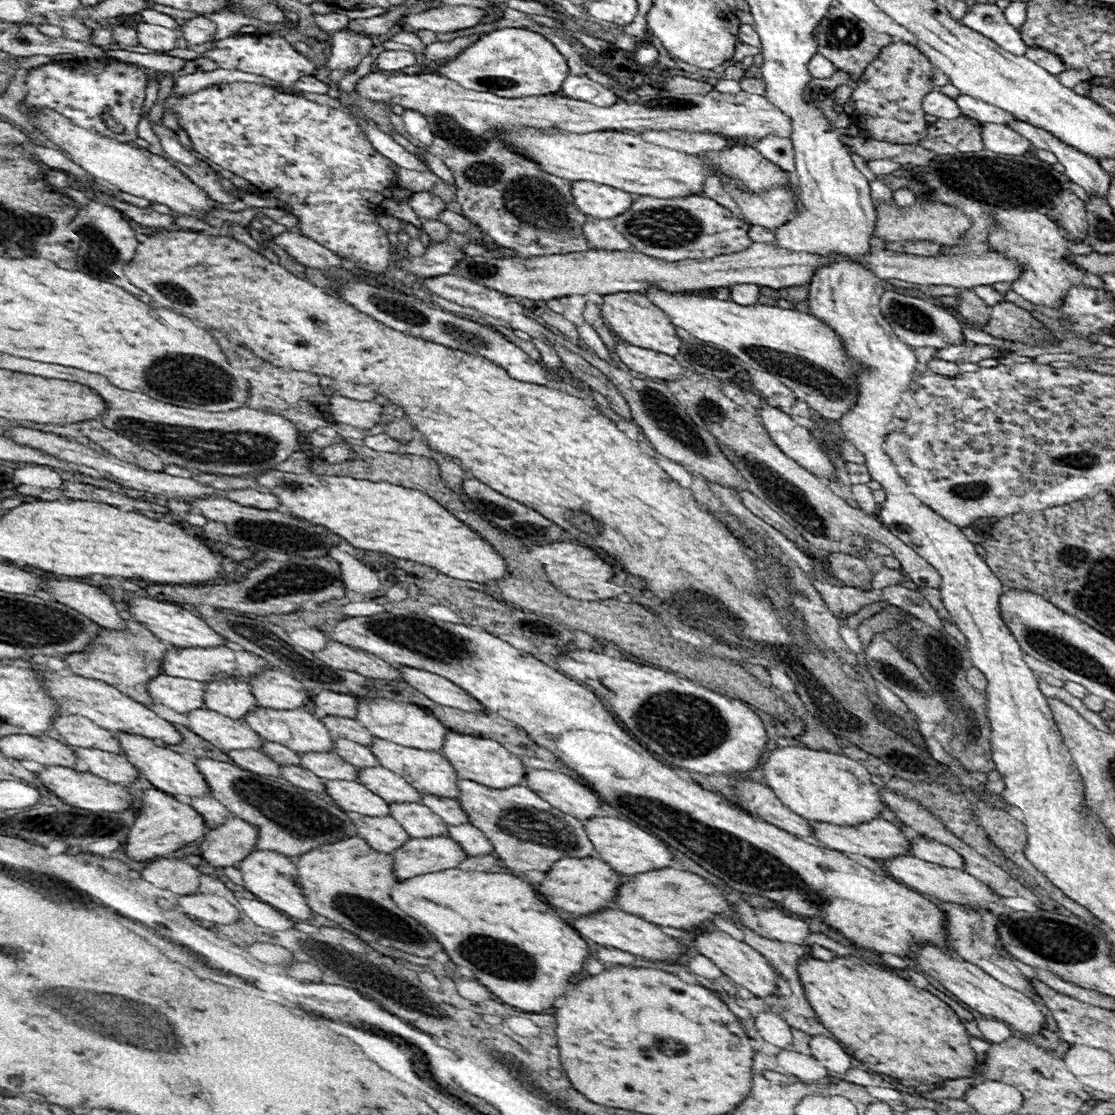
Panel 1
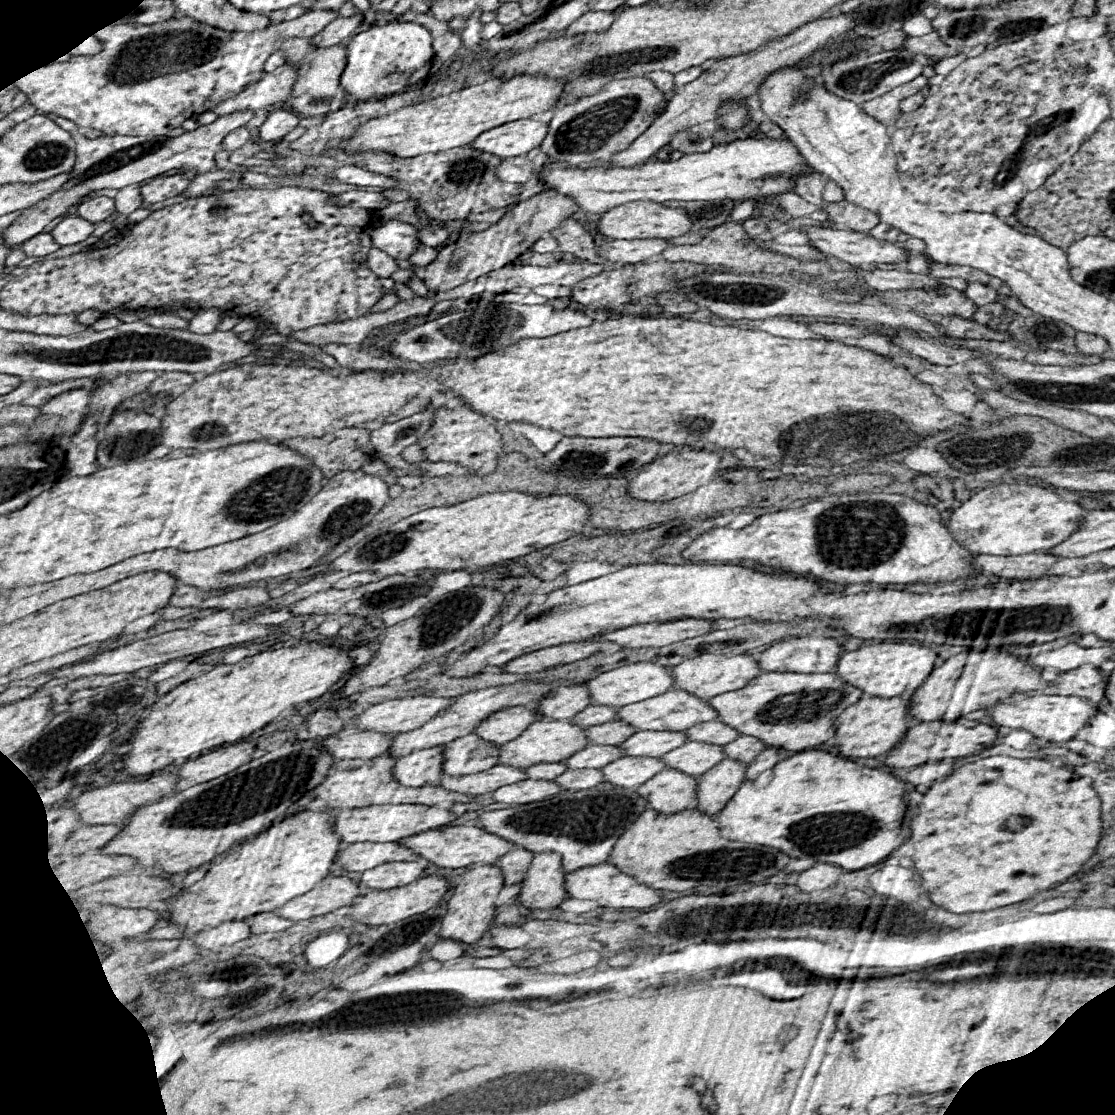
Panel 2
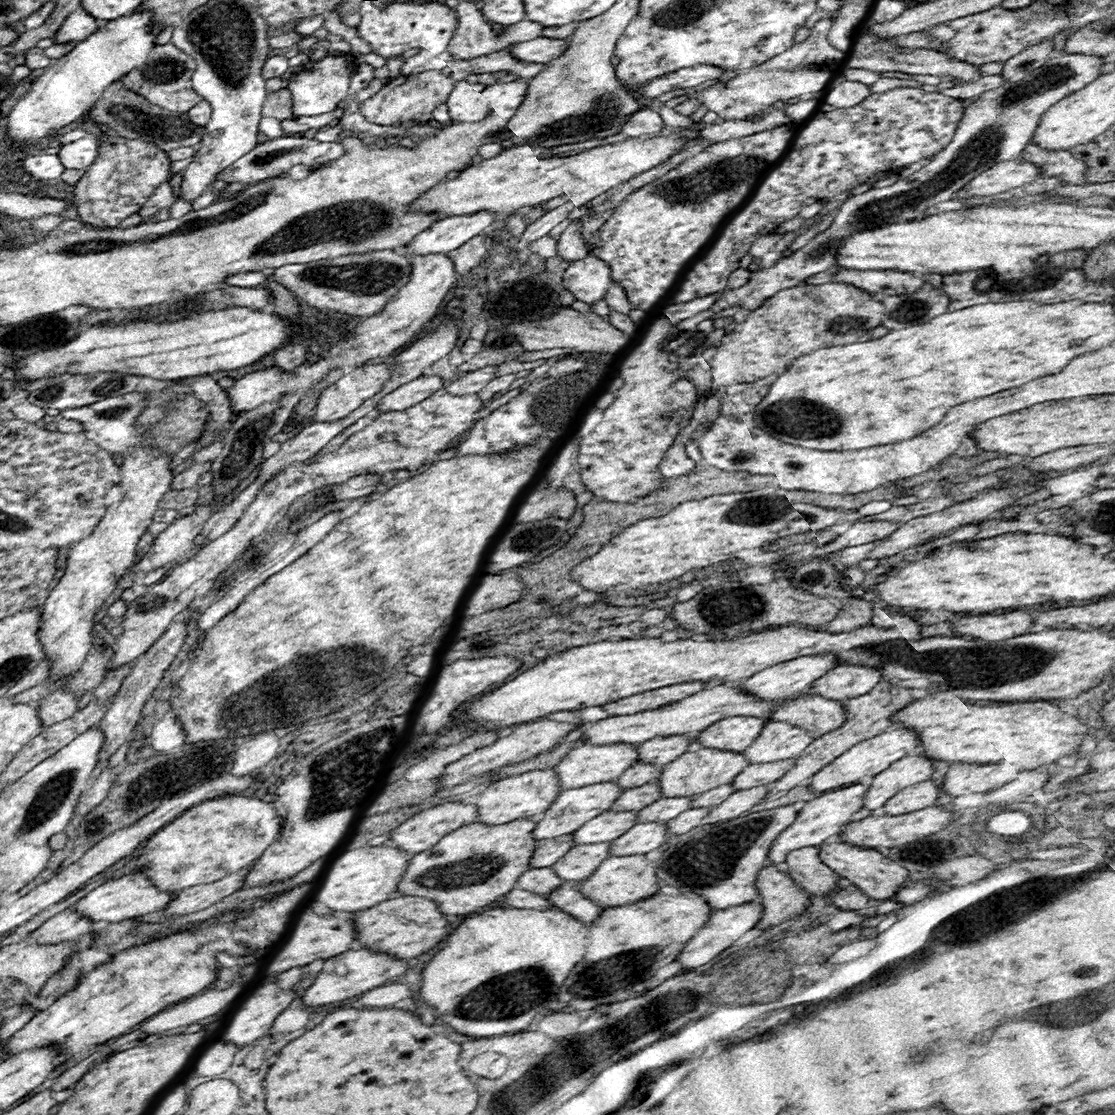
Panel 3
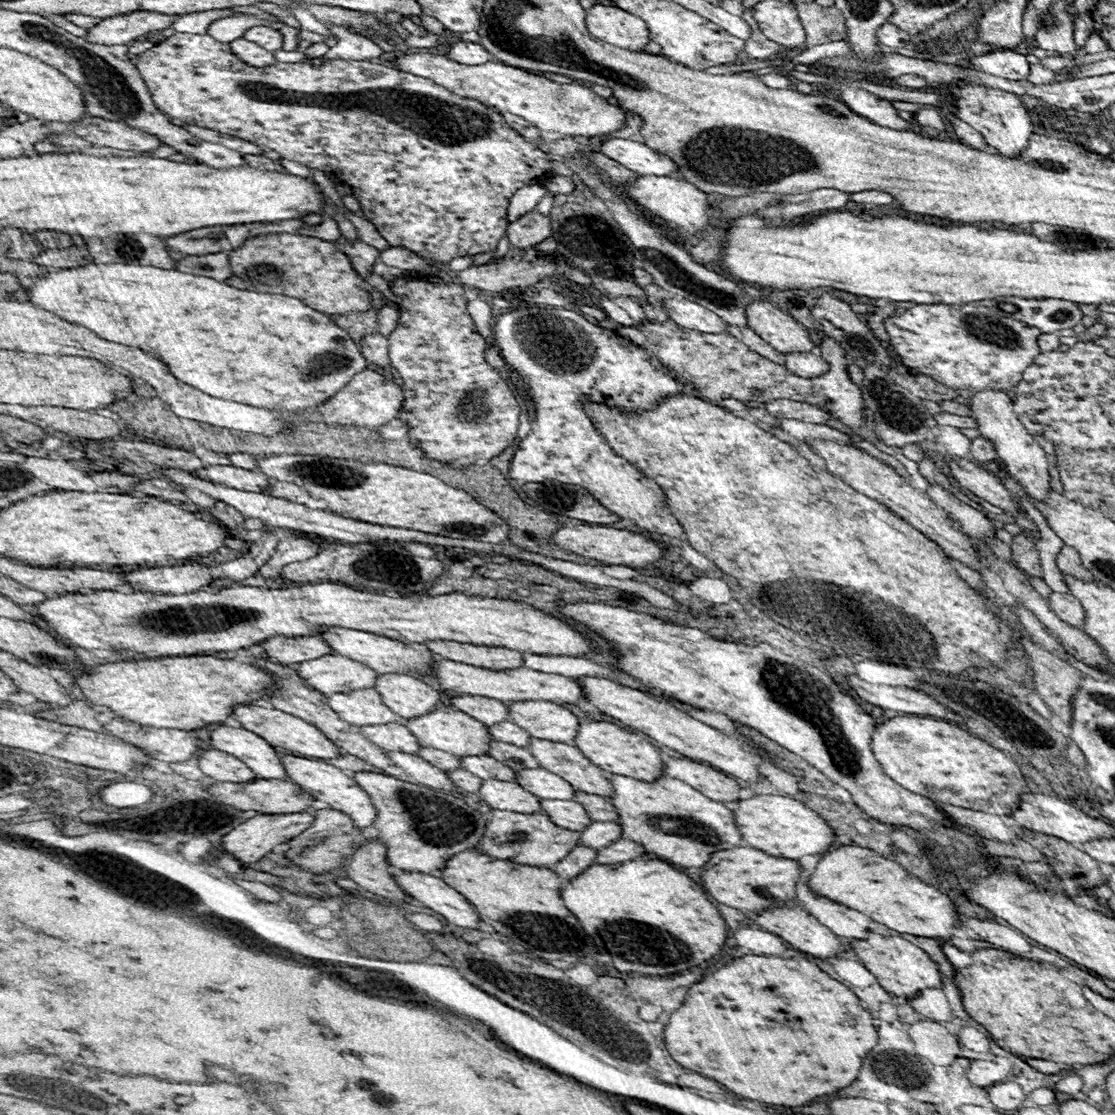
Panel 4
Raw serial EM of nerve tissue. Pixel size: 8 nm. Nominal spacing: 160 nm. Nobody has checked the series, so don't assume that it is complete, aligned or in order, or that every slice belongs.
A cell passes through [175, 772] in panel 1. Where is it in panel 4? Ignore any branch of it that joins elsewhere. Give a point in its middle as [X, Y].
[328, 783]

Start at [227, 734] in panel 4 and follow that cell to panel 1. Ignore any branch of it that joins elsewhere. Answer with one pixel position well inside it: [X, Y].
[79, 730]

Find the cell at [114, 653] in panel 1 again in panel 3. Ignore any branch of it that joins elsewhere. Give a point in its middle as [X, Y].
[867, 715]

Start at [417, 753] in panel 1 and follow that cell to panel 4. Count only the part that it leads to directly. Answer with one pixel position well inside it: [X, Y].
[568, 762]

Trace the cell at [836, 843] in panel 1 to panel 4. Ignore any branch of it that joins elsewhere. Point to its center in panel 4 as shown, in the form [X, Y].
[1050, 815]

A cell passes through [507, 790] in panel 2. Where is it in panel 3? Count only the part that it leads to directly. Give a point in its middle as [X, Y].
[739, 803]

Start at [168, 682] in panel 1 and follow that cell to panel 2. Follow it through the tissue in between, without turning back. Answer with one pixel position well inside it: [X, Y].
[421, 767]

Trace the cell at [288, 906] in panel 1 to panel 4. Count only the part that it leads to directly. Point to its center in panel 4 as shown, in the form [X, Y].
[432, 891]

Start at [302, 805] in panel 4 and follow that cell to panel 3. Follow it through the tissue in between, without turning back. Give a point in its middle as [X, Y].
[879, 831]

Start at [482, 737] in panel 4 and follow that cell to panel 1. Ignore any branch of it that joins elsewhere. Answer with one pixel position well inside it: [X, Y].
[300, 730]

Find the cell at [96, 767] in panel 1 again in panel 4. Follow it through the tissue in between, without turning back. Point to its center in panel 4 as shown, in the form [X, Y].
[224, 768]

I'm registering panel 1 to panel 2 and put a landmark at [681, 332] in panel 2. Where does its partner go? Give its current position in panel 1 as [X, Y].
[631, 448]

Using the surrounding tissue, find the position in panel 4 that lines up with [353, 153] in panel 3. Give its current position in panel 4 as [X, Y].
[745, 83]

